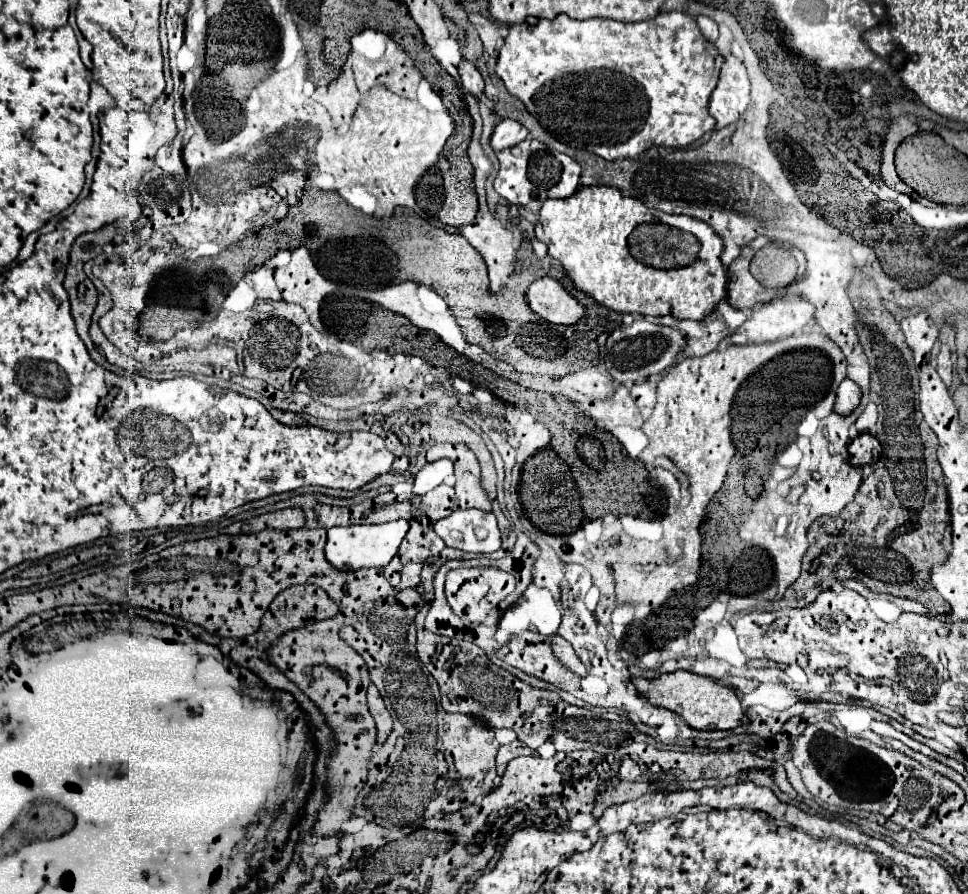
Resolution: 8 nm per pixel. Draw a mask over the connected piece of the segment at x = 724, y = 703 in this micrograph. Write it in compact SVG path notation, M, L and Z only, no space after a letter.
M676 670L670 674L662 674L656 680L646 680L646 678L634 678L632 680L638 692L642 692L650 704L658 708L666 708L674 714L678 714L690 728L696 730L732 730L736 726L748 724L748 716L744 714L738 696L734 694L732 688L720 684L714 678L700 676L694 672L686 670Z

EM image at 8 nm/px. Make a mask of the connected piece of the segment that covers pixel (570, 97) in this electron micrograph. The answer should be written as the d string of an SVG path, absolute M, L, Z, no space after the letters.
M660 12L658 16L650 18L650 20L642 20L642 22L624 22L624 20L612 20L612 18L588 18L588 20L574 20L566 14L558 14L552 20L538 20L538 24L530 26L530 24L514 24L510 26L510 32L504 40L504 46L500 48L500 56L498 56L498 66L496 66L496 74L502 78L506 90L520 98L528 112L534 114L538 118L538 122L560 142L570 144L574 148L582 148L588 150L604 160L618 160L618 158L636 158L642 152L646 152L652 146L668 146L668 148L684 148L692 142L696 142L700 136L704 136L708 130L714 128L716 120L708 114L708 102L710 96L718 84L718 74L720 74L720 66L722 66L722 56L718 52L718 48L708 42L694 16L686 14L686 12Z

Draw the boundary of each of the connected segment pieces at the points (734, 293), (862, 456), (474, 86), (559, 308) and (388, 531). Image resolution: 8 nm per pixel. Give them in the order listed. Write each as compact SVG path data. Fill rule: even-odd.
M758 236L742 248L740 256L728 266L728 304L734 308L752 308L758 302L770 302L778 292L764 288L748 270L752 256L768 242L766 236Z
M860 434L856 440L852 440L848 452L850 452L850 464L866 466L880 460L882 446L872 434Z
M462 60L458 64L458 74L462 78L462 88L464 90L470 90L474 96L482 94L484 92L484 80L480 76L480 72L476 70L476 66L468 60Z
M550 276L534 280L526 290L526 300L532 312L552 324L570 326L584 316L584 306L574 300L558 280Z
M394 520L386 524L360 524L360 526L340 526L328 530L326 560L342 572L356 572L360 568L384 568L398 552L400 542L408 532L406 520Z

